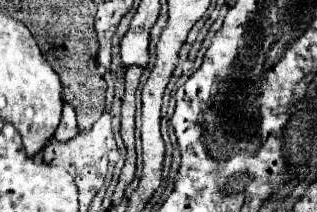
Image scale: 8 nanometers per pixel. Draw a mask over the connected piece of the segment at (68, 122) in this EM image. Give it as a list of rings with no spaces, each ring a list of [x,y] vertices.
[[[64,104],[64,112],[62,112],[62,120],[60,120],[60,126],[54,134],[56,140],[64,142],[64,140],[70,140],[72,136],[78,134],[78,128],[76,128],[76,114],[74,114],[74,108],[70,104]]]

